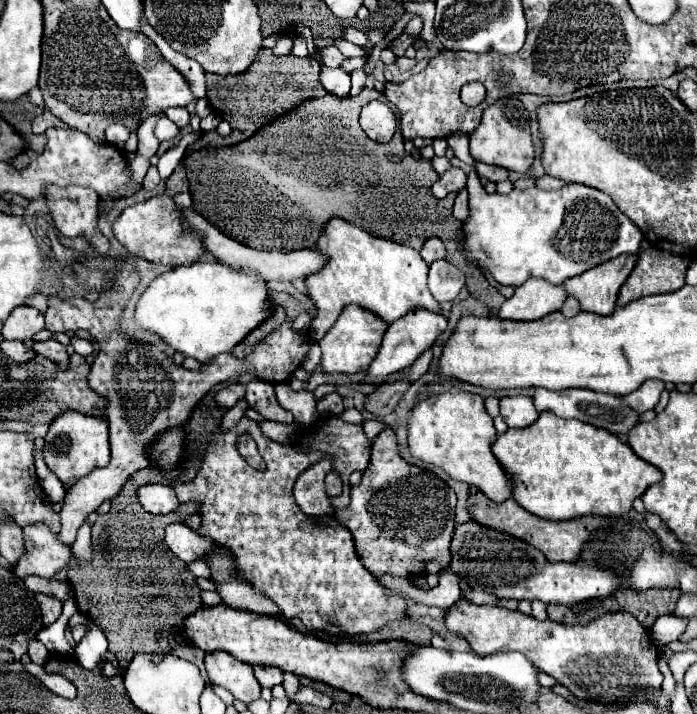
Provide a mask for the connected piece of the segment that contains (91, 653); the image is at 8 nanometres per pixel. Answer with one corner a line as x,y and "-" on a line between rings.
87,618
85,626
87,626
87,634
75,646
75,660
85,670
101,670
101,666
105,662
105,656
107,656
105,634
101,632
101,626
93,624
93,620
89,620
89,618

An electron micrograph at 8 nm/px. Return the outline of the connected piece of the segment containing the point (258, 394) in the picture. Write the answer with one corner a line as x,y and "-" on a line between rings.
251,380
251,382
247,384
245,400
247,400
247,404
249,404
253,410
257,410
265,420
273,420
273,422
281,422
281,424
293,424
291,412
283,410
283,408
277,404
273,384
263,382
263,380

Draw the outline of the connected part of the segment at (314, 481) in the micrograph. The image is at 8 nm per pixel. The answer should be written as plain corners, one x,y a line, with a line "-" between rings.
327,456
325,460
317,462
313,468
307,468
307,472
303,472
295,482
293,488
295,502
301,508
301,512
305,512
307,516
333,514
333,506
323,488
323,478
329,472
329,464
331,458

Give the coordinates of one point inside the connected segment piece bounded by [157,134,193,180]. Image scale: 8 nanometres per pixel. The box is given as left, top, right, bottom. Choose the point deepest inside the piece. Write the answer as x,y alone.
168,162

